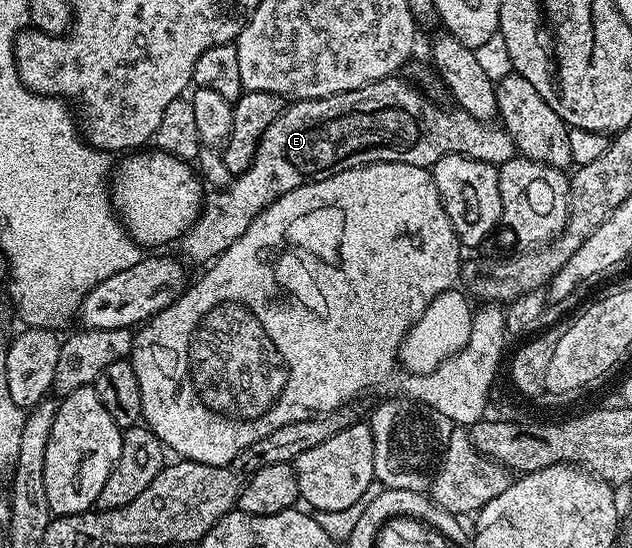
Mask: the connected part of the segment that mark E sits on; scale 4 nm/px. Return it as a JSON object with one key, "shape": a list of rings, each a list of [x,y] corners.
{"shape":[[[400,77],[378,79],[375,83],[365,85],[361,89],[337,93],[336,95],[330,95],[324,99],[301,99],[292,102],[290,105],[284,106],[283,111],[277,117],[277,121],[273,121],[273,125],[269,125],[269,129],[265,129],[265,133],[261,137],[259,147],[256,149],[255,156],[249,167],[241,172],[241,174],[234,176],[225,189],[212,190],[210,194],[204,198],[203,209],[199,212],[199,220],[183,234],[182,239],[178,240],[177,247],[183,250],[184,256],[182,255],[182,258],[184,260],[192,259],[195,263],[203,263],[202,265],[210,264],[222,251],[229,249],[229,245],[233,245],[233,241],[237,241],[237,237],[241,237],[241,233],[245,233],[245,229],[249,229],[249,225],[253,225],[255,218],[258,217],[266,207],[273,205],[273,201],[285,197],[285,193],[289,193],[301,185],[328,179],[337,173],[348,171],[354,167],[364,167],[370,163],[404,163],[405,165],[417,165],[418,167],[430,169],[434,167],[437,161],[441,161],[441,157],[445,157],[446,155],[464,155],[470,159],[492,163],[494,167],[499,168],[505,161],[516,158],[517,152],[513,137],[509,137],[509,133],[503,126],[496,125],[494,122],[486,119],[478,119],[464,111],[452,109],[450,106],[448,106],[449,108],[438,107],[438,105],[435,104],[436,100],[431,97],[425,97],[424,92],[420,90],[418,86],[412,85],[406,78],[404,78],[405,80],[399,78]]]}

